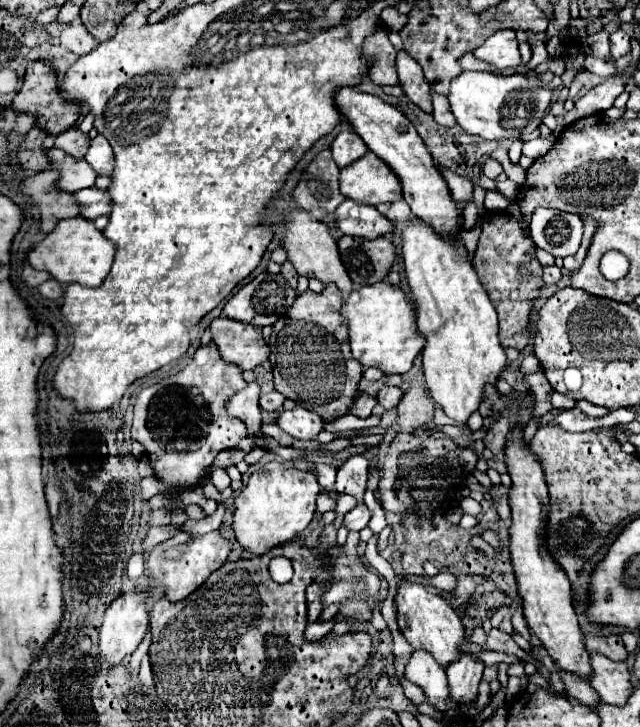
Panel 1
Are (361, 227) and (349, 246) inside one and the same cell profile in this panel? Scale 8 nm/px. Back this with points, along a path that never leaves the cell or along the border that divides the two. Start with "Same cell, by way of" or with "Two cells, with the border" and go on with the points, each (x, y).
Two cells, with the border (344, 236), (361, 237), (369, 240), (376, 240), (378, 237), (385, 236)

